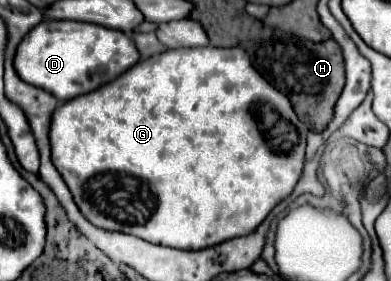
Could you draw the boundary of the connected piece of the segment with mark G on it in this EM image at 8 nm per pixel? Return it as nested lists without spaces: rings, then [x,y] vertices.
[[[205,45],[195,49],[167,49],[159,55],[139,61],[135,67],[131,67],[111,83],[99,87],[97,91],[61,103],[53,113],[49,139],[55,167],[71,189],[75,203],[93,225],[107,231],[129,233],[149,243],[195,251],[213,247],[213,243],[223,243],[225,239],[233,239],[237,235],[249,235],[249,231],[255,231],[277,203],[291,195],[293,187],[301,179],[305,163],[307,127],[299,121],[291,101],[283,93],[279,93],[257,69],[251,67],[251,59],[243,47],[223,49]]]

